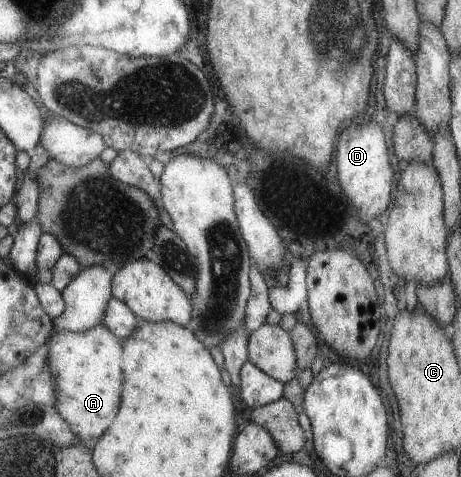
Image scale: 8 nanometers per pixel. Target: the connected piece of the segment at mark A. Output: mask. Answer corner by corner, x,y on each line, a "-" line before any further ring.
99,323
81,332
55,331
46,344
57,414
71,427
77,440
93,447
112,425
121,398
122,339

